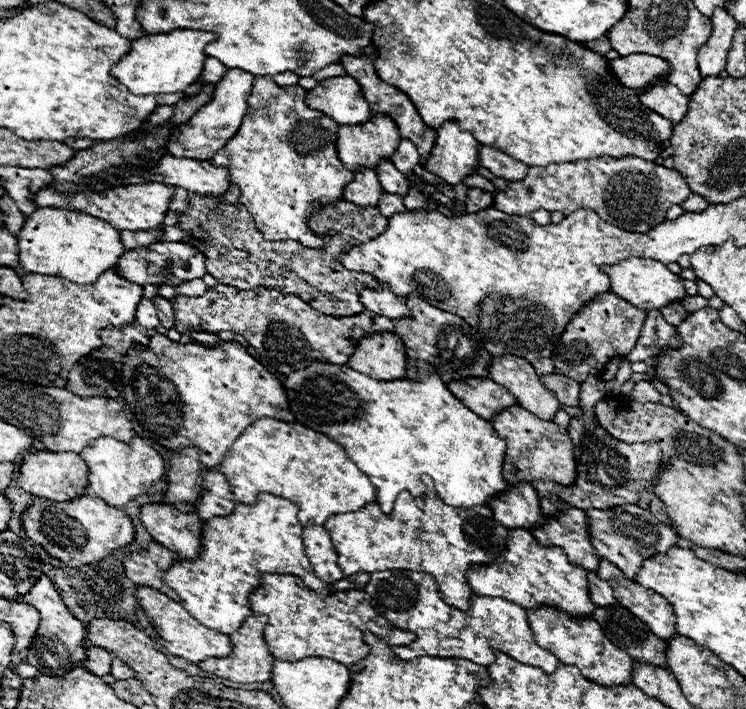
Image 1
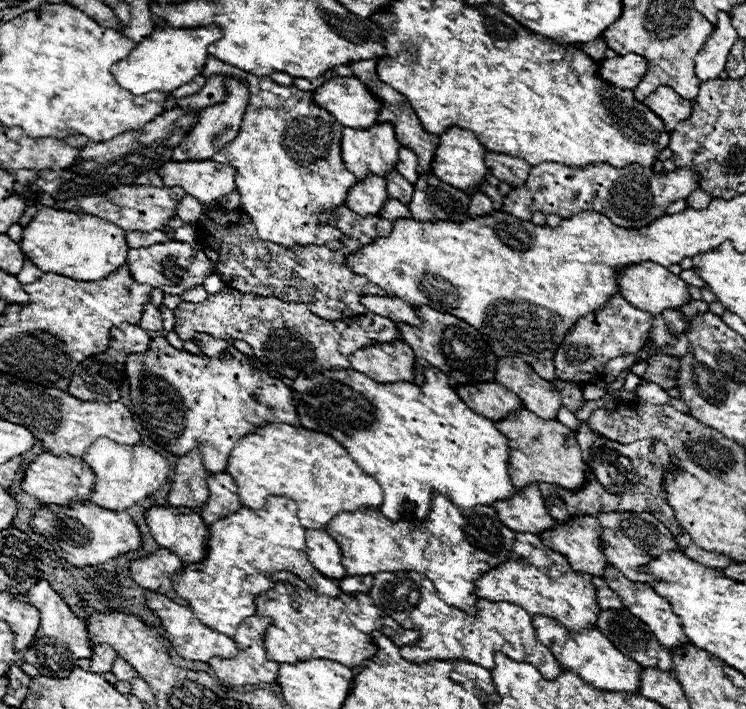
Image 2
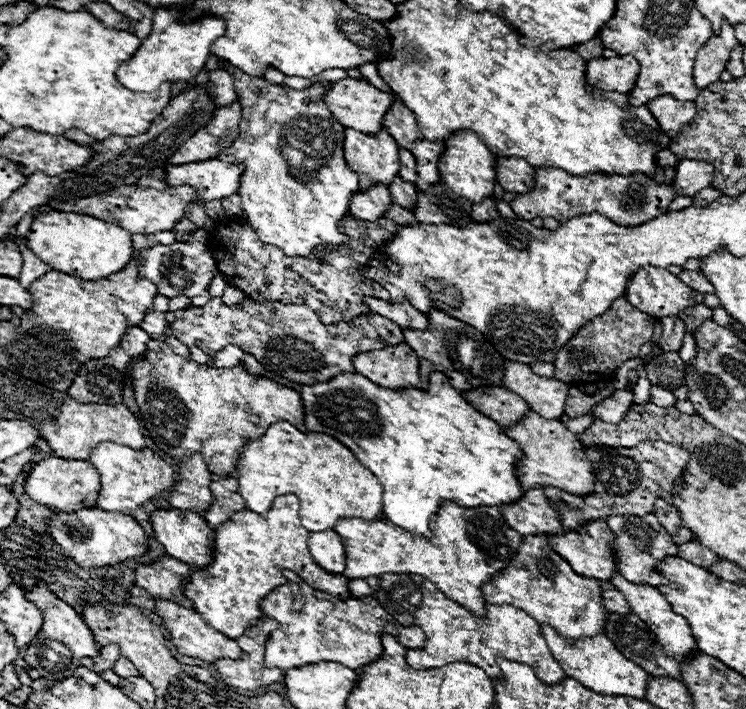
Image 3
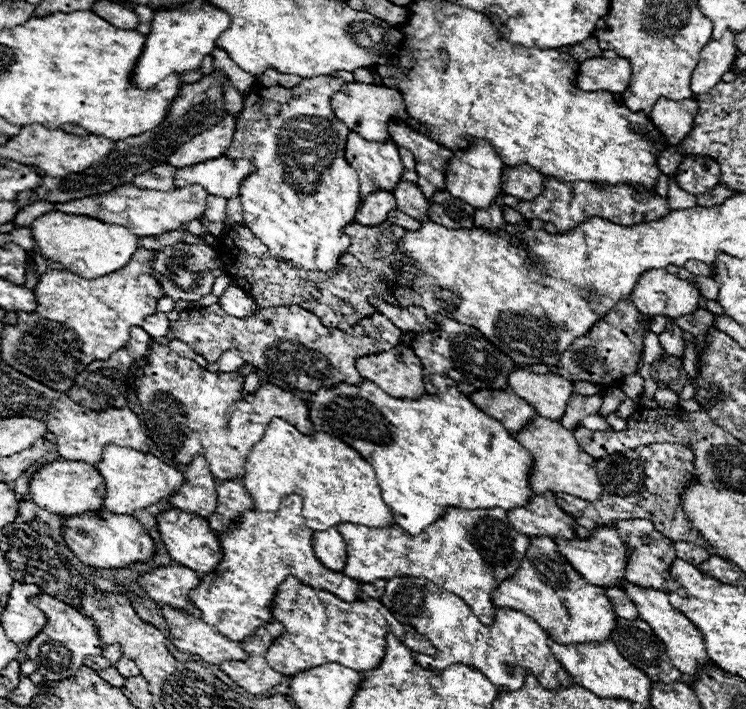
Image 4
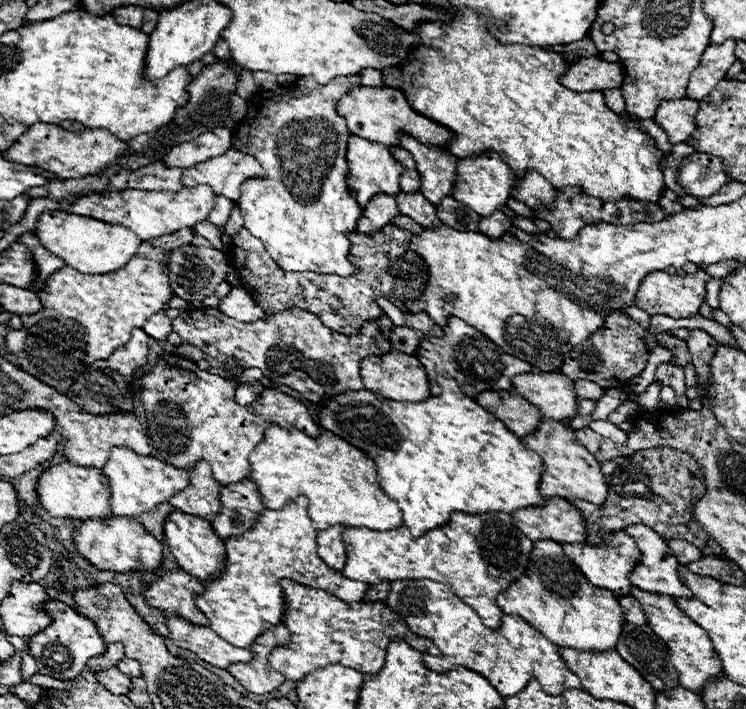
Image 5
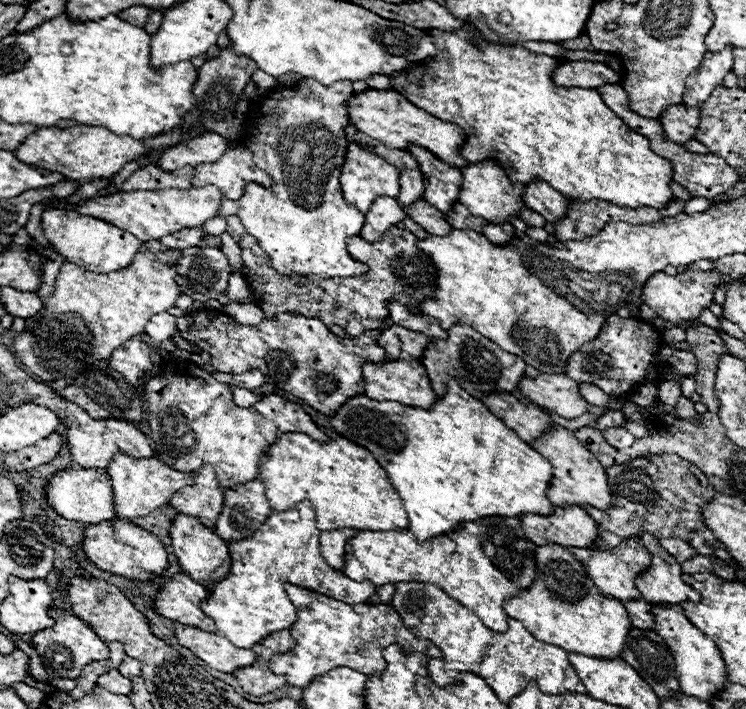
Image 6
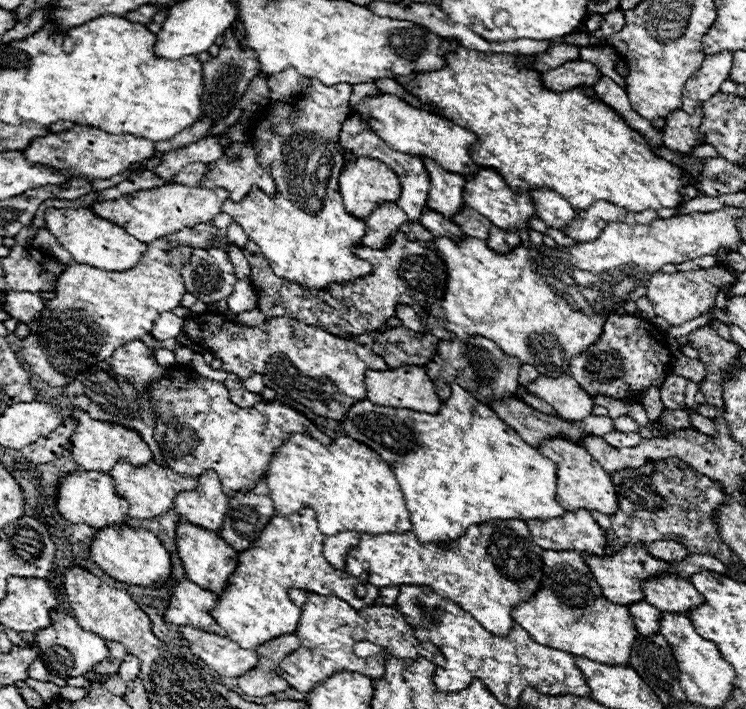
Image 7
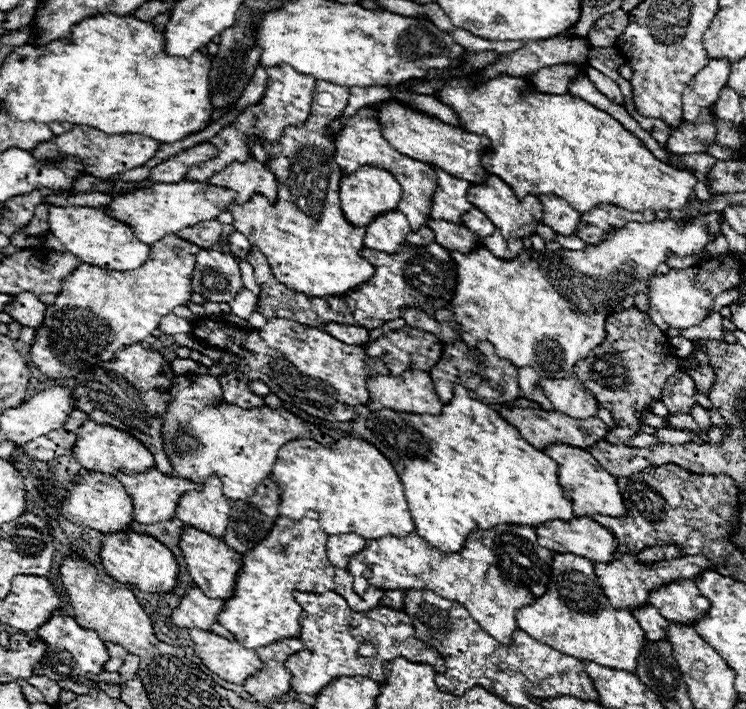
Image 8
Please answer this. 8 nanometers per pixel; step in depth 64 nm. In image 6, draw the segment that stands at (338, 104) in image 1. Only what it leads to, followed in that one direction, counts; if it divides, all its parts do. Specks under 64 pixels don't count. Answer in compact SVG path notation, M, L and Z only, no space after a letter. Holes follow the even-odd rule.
M366 90L358 96L352 96L348 100L348 122L354 124L360 132L368 134L370 138L380 140L388 148L406 150L410 144L418 148L428 148L428 152L434 152L434 156L440 156L440 160L454 168L466 168L470 162L460 156L460 146L466 142L464 130L460 130L456 124L436 120L432 114L412 106L400 92L376 92Z

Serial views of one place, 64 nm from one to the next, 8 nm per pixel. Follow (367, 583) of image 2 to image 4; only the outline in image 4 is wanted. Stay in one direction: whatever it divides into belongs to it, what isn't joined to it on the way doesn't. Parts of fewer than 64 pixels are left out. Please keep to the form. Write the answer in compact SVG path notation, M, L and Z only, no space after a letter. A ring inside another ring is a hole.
M376 580L374 584L362 584L362 594L366 598L380 598L384 594L386 580Z

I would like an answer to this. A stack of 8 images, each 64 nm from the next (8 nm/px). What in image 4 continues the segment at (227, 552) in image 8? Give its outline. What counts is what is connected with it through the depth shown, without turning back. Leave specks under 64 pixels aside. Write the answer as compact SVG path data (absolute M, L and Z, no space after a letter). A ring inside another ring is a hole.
M172 508L160 516L160 538L172 556L174 562L194 570L198 576L206 576L220 564L222 560L222 548L218 542L218 536L210 530L206 520L200 520L200 516L192 516L190 512L180 512L178 508Z

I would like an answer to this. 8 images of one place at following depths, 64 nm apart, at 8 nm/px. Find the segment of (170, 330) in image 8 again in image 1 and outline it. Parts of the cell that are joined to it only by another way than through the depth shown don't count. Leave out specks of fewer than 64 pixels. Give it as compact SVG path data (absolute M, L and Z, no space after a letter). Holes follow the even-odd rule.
M142 300L140 308L136 308L136 314L138 314L136 324L140 324L142 328L156 330L160 326L160 320L156 316L156 308L154 308L154 304L150 300Z

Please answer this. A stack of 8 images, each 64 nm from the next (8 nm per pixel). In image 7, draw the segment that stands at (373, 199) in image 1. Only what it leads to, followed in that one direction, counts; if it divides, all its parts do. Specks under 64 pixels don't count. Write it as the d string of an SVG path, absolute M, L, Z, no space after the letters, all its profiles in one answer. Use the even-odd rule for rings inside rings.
M384 204L366 220L366 234L362 244L374 250L384 250L390 246L390 238L406 222L408 216L396 204Z

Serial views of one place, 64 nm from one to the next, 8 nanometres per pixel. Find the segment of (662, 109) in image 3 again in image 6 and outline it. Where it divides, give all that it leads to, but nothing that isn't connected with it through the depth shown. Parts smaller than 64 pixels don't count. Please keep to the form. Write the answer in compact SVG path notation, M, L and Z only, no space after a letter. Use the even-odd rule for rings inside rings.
M684 104L666 108L660 116L666 140L678 146L684 146L688 140L694 138L698 122L700 122L700 108L684 108Z

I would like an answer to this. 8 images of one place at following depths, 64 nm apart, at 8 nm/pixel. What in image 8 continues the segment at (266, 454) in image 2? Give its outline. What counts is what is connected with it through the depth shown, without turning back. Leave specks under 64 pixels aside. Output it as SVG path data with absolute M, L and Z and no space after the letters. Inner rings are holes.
M340 438L334 446L322 446L314 440L292 440L278 452L278 460L270 474L282 490L280 496L280 516L290 520L302 520L308 510L316 510L320 514L320 526L330 534L358 534L368 540L378 540L380 536L410 536L416 526L412 514L408 510L408 502L404 496L404 484L396 474L390 460L384 460L384 454L366 440L360 438Z

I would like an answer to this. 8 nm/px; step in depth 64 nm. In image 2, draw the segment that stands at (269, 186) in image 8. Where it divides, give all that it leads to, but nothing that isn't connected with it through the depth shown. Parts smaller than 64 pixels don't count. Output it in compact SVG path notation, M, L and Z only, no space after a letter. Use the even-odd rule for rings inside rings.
M214 160L168 162L158 172L166 186L182 186L204 206L236 190L236 168Z

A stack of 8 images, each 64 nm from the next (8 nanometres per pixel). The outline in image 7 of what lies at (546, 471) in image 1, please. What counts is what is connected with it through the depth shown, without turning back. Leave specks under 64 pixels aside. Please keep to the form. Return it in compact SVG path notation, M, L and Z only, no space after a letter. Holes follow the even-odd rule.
M552 438L552 440L544 440L544 444L540 446L540 452L544 452L544 456L548 456L550 460L556 462L556 474L558 474L558 492L556 498L558 502L562 502L570 512L576 512L580 508L584 510L598 510L602 514L616 514L618 512L618 496L612 484L610 474L586 452L586 448L568 442L564 438Z

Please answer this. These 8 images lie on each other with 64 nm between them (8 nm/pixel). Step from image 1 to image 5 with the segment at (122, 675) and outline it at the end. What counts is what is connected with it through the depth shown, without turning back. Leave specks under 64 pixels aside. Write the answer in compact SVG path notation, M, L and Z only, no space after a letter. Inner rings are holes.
M124 658L124 660L120 660L120 664L116 666L122 674L126 674L128 678L132 678L132 676L140 676L140 662L136 662L136 660L132 660L132 658Z

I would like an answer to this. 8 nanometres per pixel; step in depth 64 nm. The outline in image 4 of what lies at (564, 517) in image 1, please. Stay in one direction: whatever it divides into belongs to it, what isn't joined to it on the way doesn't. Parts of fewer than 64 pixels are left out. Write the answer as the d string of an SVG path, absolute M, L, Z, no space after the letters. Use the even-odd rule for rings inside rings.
M596 528L592 532L590 538L586 540L554 540L558 546L558 552L576 568L576 572L580 572L580 576L584 576L584 580L592 582L594 586L616 586L622 588L622 580L626 574L626 564L628 564L628 556L630 556L630 548L622 542L620 534L610 528Z

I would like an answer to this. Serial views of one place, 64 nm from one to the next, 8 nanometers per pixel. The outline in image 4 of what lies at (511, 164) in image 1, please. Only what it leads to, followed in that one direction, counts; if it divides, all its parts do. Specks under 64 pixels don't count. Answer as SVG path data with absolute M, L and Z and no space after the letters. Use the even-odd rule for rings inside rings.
M518 166L518 168L506 168L504 172L504 192L510 196L516 196L518 200L534 200L542 194L544 188L544 176L536 172L530 166Z

